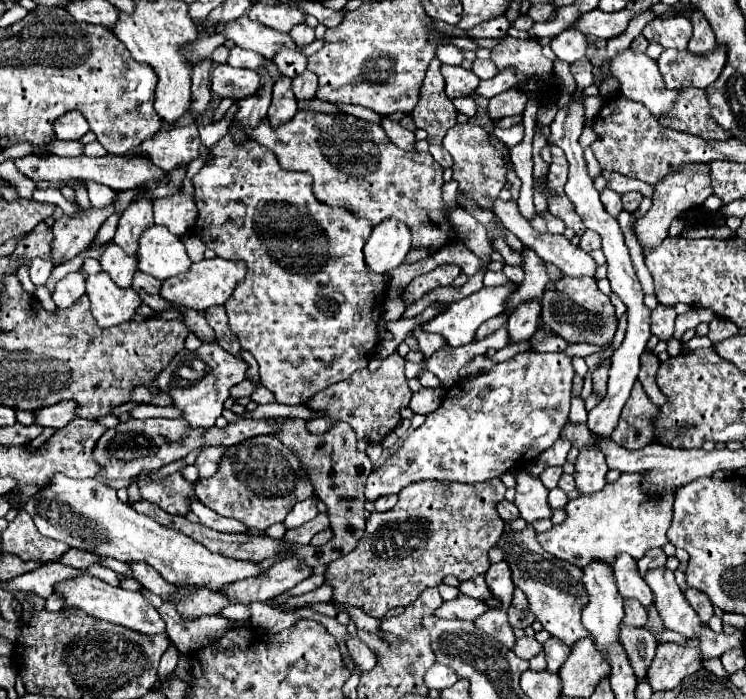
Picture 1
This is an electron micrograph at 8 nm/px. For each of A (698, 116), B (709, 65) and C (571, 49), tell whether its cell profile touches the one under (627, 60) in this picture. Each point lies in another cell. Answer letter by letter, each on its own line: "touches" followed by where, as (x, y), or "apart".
A: touches (673, 107)
B: touches (663, 79)
C: apart

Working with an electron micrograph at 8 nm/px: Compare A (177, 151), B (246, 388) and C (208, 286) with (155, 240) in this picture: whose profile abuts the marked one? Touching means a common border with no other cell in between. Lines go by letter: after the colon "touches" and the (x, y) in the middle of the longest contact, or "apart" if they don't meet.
A: apart
B: apart
C: touches (178, 274)

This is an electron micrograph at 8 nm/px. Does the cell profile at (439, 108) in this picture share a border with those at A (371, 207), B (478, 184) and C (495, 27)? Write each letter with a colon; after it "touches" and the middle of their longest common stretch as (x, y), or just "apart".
A: touches (435, 159)
B: touches (446, 148)
C: apart

